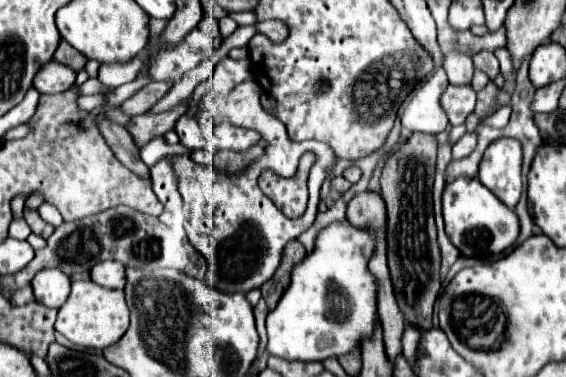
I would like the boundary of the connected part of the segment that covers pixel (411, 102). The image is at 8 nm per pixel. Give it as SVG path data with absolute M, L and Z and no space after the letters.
M437 68L433 74L421 80L401 108L403 126L413 132L443 132L449 122L439 106L439 94L447 88L447 84L449 82L443 68Z

